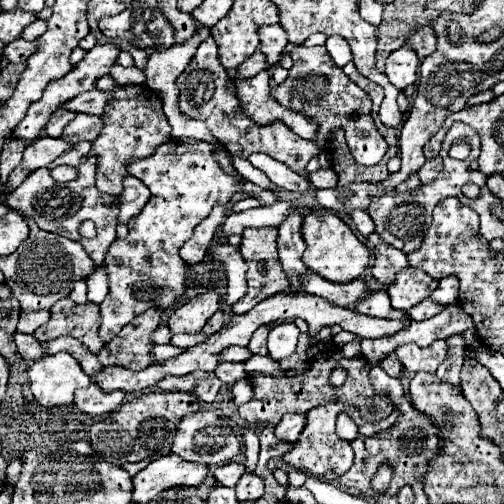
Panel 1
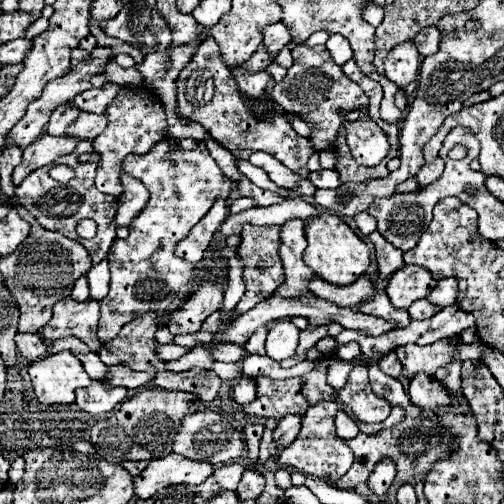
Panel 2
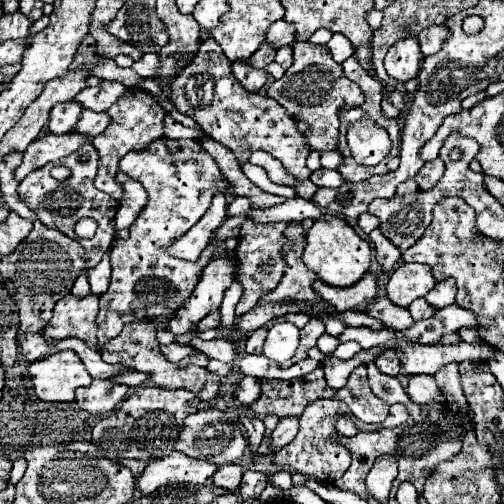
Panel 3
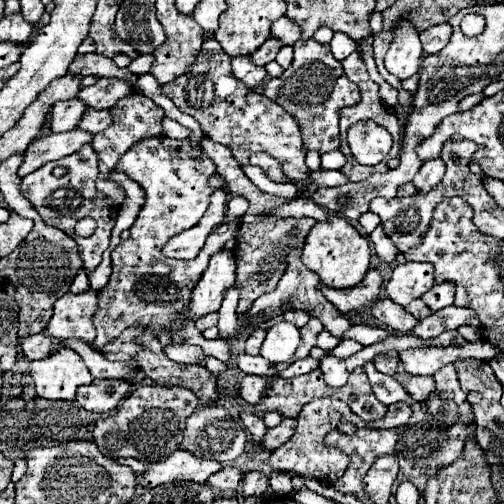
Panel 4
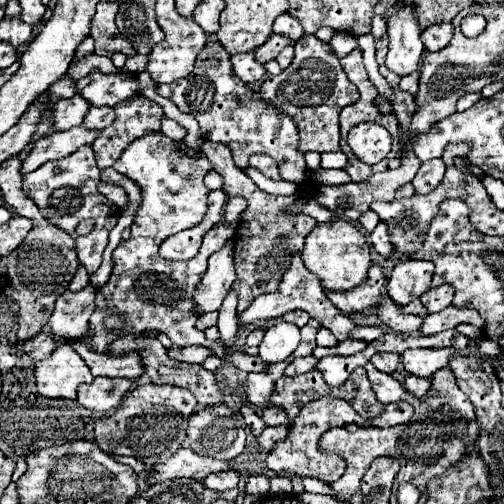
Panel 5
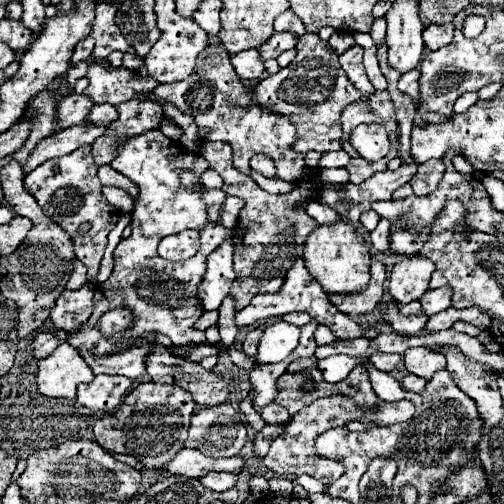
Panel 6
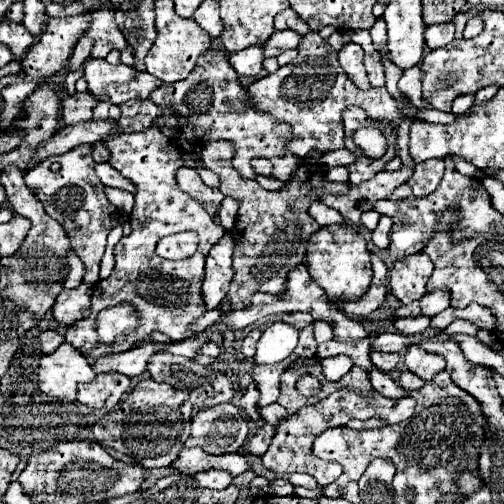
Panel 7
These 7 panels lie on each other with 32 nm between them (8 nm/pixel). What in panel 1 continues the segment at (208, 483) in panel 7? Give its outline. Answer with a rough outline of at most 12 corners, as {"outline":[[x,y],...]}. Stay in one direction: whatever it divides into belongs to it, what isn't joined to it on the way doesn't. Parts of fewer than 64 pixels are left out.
{"outline":[[230,462],[214,470],[218,484],[234,488],[244,474],[242,462]]}

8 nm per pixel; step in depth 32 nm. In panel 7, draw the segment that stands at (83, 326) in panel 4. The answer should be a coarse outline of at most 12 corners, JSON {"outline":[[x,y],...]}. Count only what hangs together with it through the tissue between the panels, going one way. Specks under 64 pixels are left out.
{"outline":[[90,286],[64,288],[54,318],[70,326],[90,314]]}

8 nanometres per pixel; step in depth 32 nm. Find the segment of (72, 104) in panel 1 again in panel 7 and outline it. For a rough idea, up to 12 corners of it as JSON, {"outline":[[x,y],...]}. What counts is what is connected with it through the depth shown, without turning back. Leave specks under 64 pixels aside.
{"outline":[[86,58],[88,92],[122,104],[162,86],[134,66]]}

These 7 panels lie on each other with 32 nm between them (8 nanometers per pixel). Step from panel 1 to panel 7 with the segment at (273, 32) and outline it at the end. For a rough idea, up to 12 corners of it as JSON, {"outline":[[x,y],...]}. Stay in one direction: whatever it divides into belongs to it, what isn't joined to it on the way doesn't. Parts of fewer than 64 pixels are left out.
{"outline":[[292,8],[274,18],[276,30],[310,32],[306,24]]}

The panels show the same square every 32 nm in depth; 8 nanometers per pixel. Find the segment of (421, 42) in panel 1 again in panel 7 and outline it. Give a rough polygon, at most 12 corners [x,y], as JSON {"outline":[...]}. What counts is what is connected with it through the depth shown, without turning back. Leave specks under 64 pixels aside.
{"outline":[[452,22],[428,26],[426,46],[442,48],[454,40]]}

